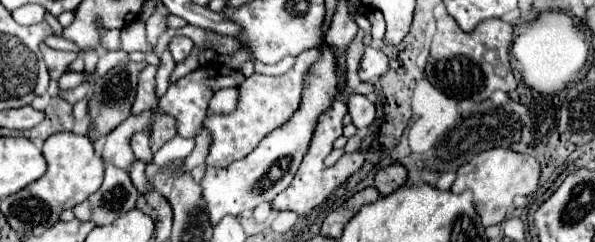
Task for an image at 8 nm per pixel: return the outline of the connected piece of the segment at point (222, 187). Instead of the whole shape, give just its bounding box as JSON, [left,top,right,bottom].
[200,40,346,226]

